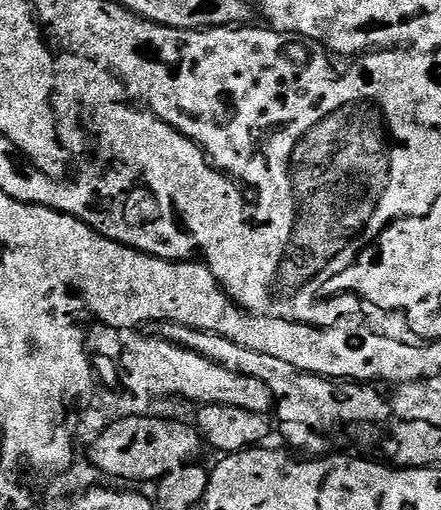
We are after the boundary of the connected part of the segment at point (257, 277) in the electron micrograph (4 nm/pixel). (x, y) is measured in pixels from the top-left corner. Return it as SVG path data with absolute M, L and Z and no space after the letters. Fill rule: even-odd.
M262 192L260 196L257 196L257 206L249 210L249 216L247 216L249 222L243 224L243 236L195 236L191 233L191 224L187 224L187 212L180 212L178 220L183 236L121 236L118 242L171 262L192 261L200 257L207 266L213 268L215 276L229 299L233 302L239 298L257 314L281 310L289 318L293 316L303 318L303 320L315 318L315 310L319 312L319 304L313 300L311 292L303 296L292 293L287 300L274 299L271 294L276 281L267 280L267 278L271 276L271 272L279 273L280 264L275 260L283 260L293 236L293 226L295 226L293 218L293 224L284 222L280 228L275 228L276 219L275 200L271 200L269 194Z

